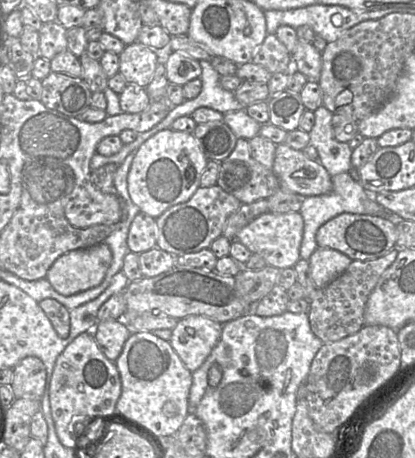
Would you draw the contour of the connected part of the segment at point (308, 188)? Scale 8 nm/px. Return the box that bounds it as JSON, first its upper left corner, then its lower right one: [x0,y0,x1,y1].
[273,143,333,197]

